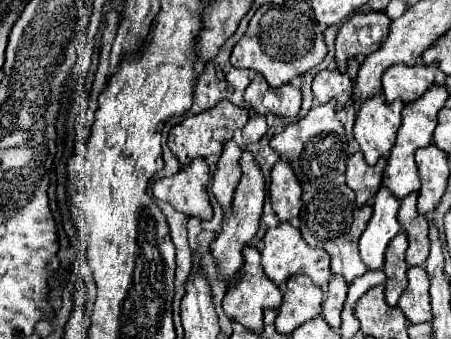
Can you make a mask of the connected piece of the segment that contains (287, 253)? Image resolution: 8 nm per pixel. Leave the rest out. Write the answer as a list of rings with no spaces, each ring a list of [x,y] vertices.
[[[280,222],[276,228],[268,228],[266,236],[264,236],[264,250],[262,250],[262,266],[266,276],[276,282],[278,286],[282,286],[288,278],[296,276],[296,274],[304,274],[310,276],[312,282],[318,288],[326,288],[328,282],[332,280],[332,272],[330,272],[330,256],[324,250],[318,248],[310,248],[300,230],[294,228],[290,222]]]

